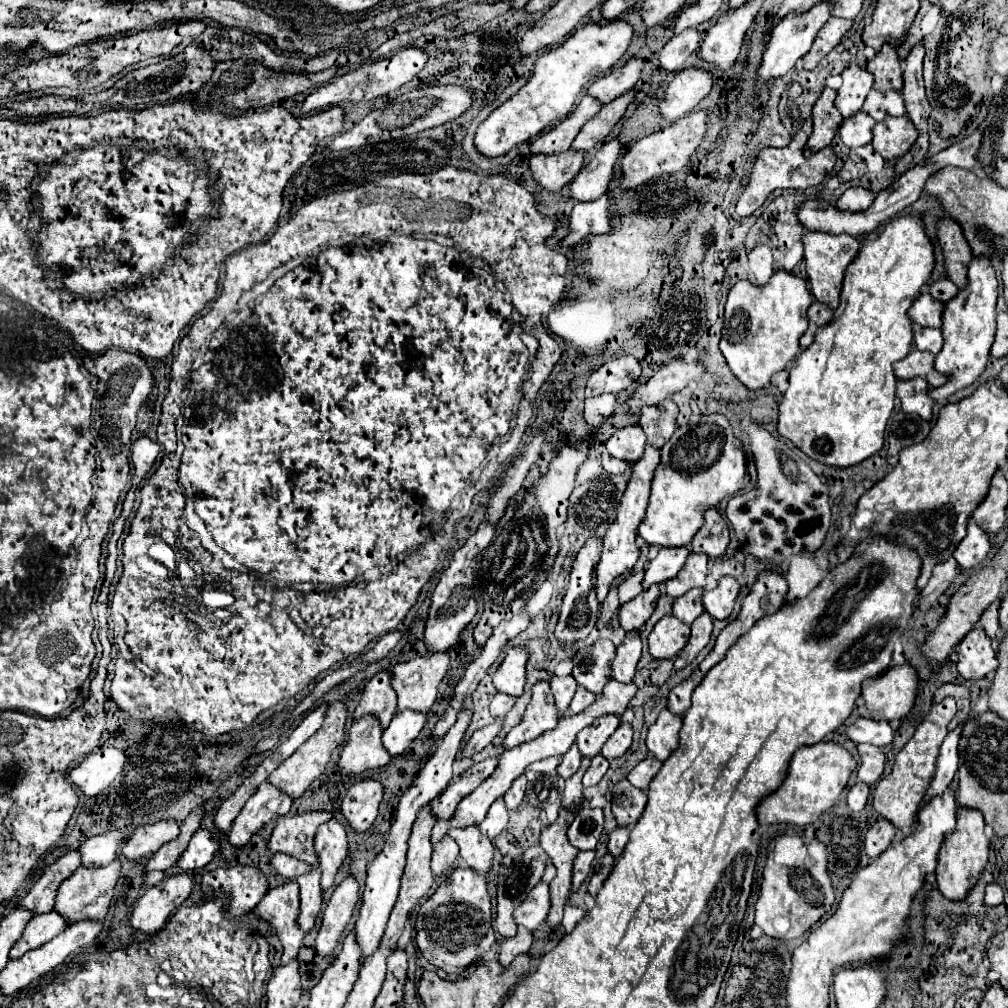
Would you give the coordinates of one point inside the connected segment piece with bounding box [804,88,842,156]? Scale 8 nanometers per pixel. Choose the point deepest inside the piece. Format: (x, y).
(826, 120)

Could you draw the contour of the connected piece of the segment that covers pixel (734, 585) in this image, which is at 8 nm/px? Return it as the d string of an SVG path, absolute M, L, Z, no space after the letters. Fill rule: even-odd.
M726 576L718 582L718 586L710 592L704 594L702 602L704 602L704 608L708 610L708 614L716 620L726 620L730 614L732 614L732 608L734 608L734 600L740 592L740 586L734 578Z

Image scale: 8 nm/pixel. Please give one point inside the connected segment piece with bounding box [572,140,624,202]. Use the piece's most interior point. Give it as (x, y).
(592, 181)

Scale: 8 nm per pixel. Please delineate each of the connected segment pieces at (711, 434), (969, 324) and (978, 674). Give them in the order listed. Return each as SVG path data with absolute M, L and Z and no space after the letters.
M708 414L694 426L676 428L660 452L662 460L652 478L650 502L638 534L646 544L688 546L702 526L708 508L718 506L726 496L734 496L738 490L750 486L746 454L724 414Z
M974 258L970 262L970 268L968 268L968 286L964 290L958 292L960 296L952 298L950 302L946 302L946 308L944 308L944 316L942 316L942 334L944 334L944 346L942 350L938 352L936 356L936 362L934 362L934 368L940 368L940 372L948 378L948 382L940 388L930 388L928 390L928 396L934 398L934 400L942 400L942 398L950 398L952 394L956 394L958 390L962 388L968 388L986 368L986 362L988 362L988 352L990 352L990 346L994 342L994 334L996 334L996 298L998 298L998 280L996 280L996 274L990 266L990 260L986 258Z
M980 626L970 630L960 642L956 666L964 680L980 680L998 668L998 658L996 650L992 648L992 640Z

